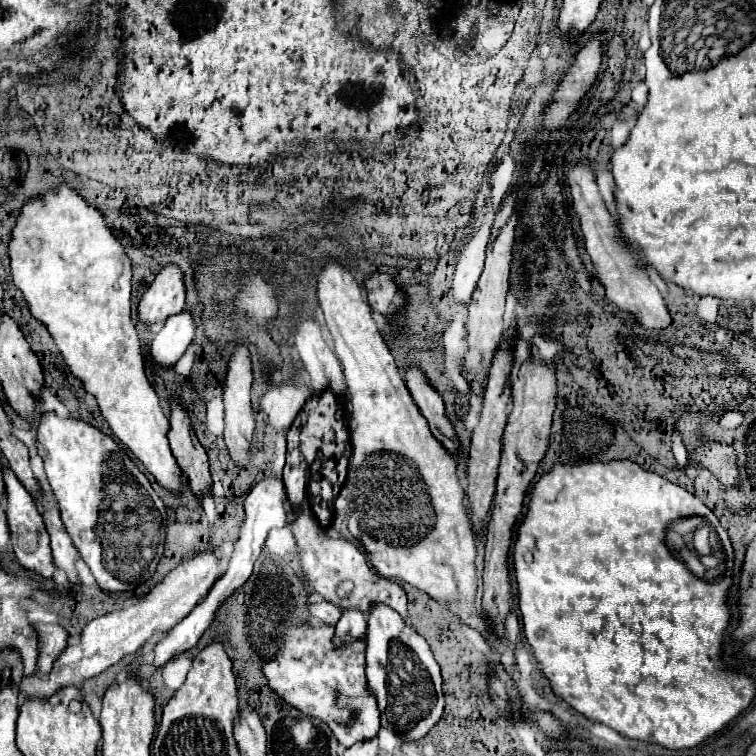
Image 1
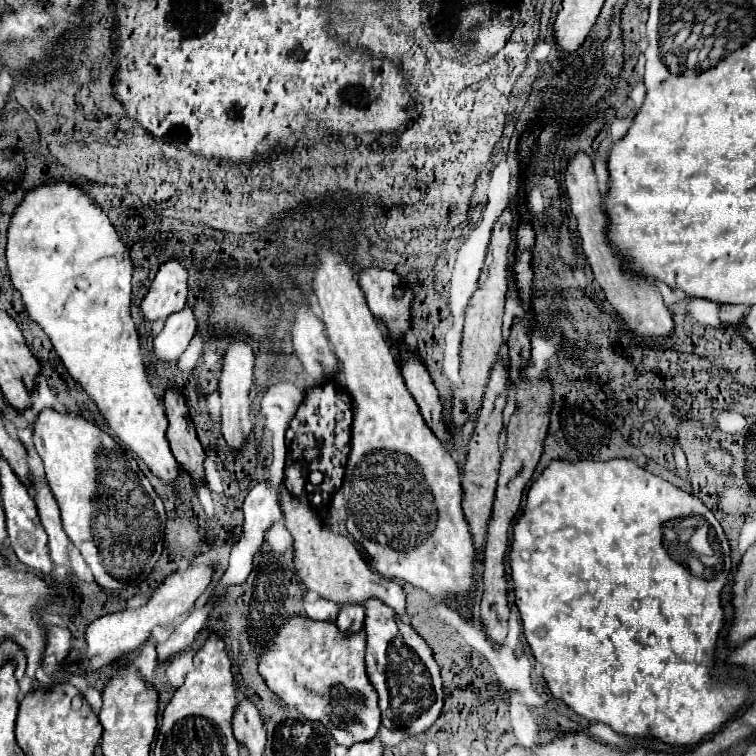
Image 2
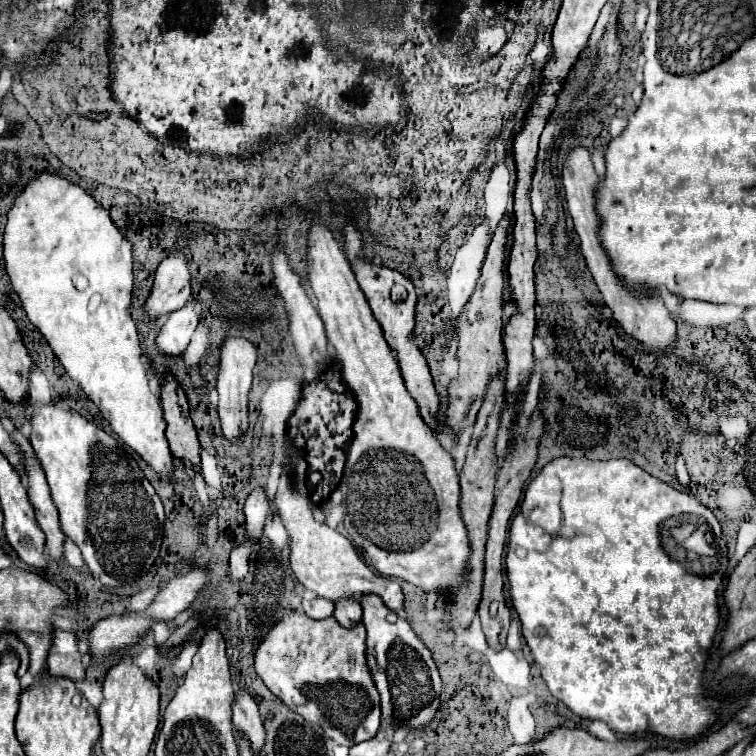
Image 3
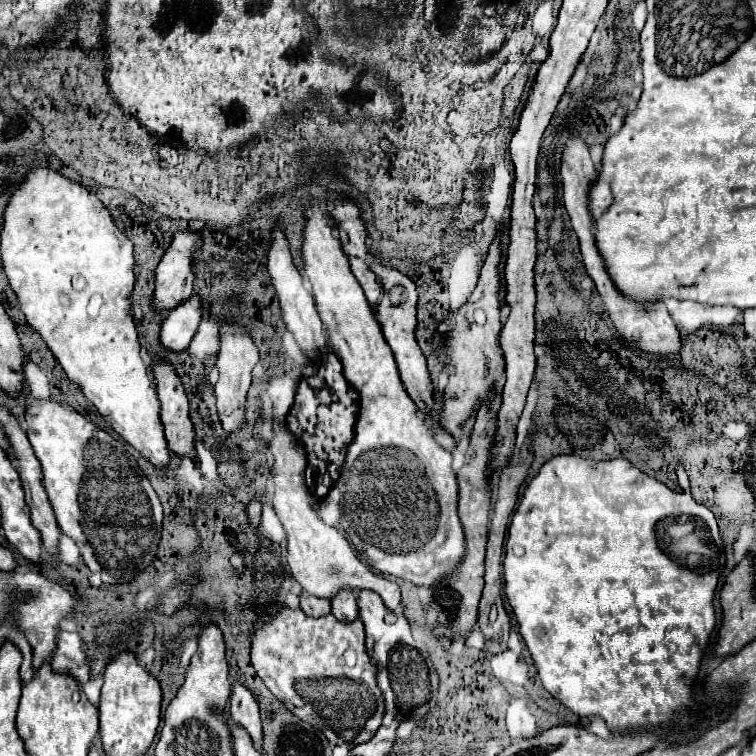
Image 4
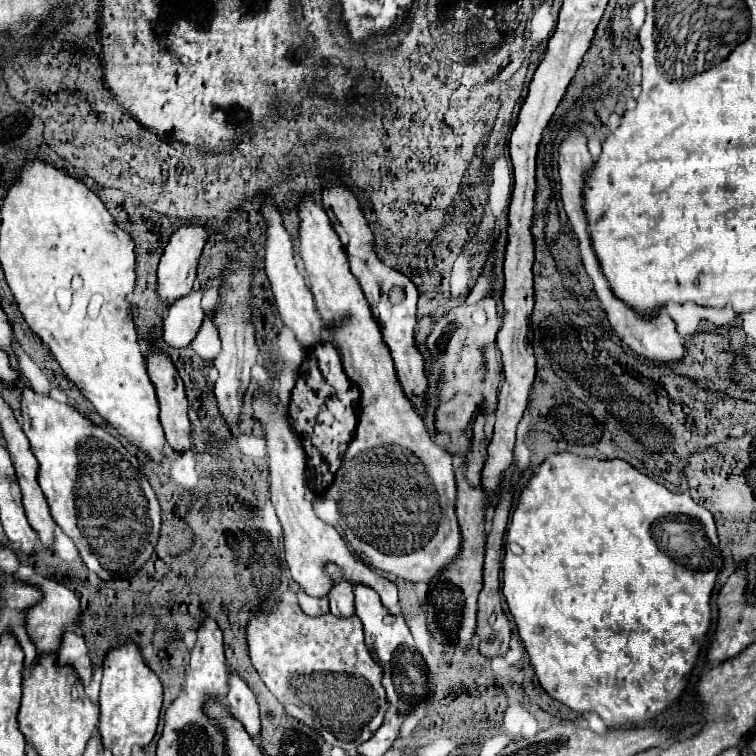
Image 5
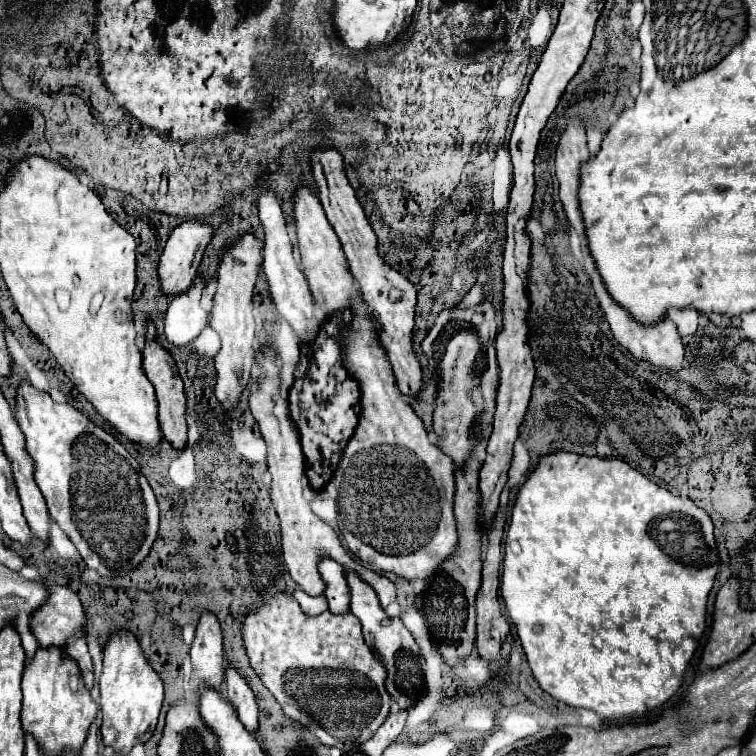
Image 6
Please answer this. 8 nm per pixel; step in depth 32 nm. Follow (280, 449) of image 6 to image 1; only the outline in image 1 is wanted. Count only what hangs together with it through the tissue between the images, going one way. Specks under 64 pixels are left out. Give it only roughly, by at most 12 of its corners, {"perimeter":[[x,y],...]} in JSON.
{"perimeter":[[308,508],[288,528],[326,602],[404,620],[404,588],[380,576],[352,542],[332,540]]}

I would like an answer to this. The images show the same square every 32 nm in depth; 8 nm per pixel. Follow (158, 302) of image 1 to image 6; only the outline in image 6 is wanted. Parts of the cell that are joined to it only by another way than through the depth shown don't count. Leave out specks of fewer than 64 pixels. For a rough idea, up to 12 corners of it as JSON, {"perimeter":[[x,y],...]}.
{"perimeter":[[184,222],[158,266],[166,298],[184,294],[198,274],[212,226]]}

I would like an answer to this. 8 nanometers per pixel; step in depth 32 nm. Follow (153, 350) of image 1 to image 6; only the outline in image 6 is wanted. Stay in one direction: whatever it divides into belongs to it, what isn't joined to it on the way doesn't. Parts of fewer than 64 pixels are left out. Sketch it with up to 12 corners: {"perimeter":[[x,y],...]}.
{"perimeter":[[204,282],[178,294],[166,312],[164,334],[186,346],[208,324],[200,306]]}

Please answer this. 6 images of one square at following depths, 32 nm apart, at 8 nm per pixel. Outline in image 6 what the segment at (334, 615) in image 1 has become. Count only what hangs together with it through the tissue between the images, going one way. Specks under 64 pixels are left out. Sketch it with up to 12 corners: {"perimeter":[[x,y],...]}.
{"perimeter":[[300,588],[294,592],[300,608],[308,616],[328,610],[324,596],[312,598]]}

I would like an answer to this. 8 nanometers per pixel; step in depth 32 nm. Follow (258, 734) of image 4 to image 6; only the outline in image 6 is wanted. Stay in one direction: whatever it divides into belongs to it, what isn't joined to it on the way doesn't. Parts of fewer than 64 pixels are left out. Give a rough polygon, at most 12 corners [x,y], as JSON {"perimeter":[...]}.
{"perimeter":[[226,668],[226,694],[246,726],[258,730],[258,704],[246,680]]}

